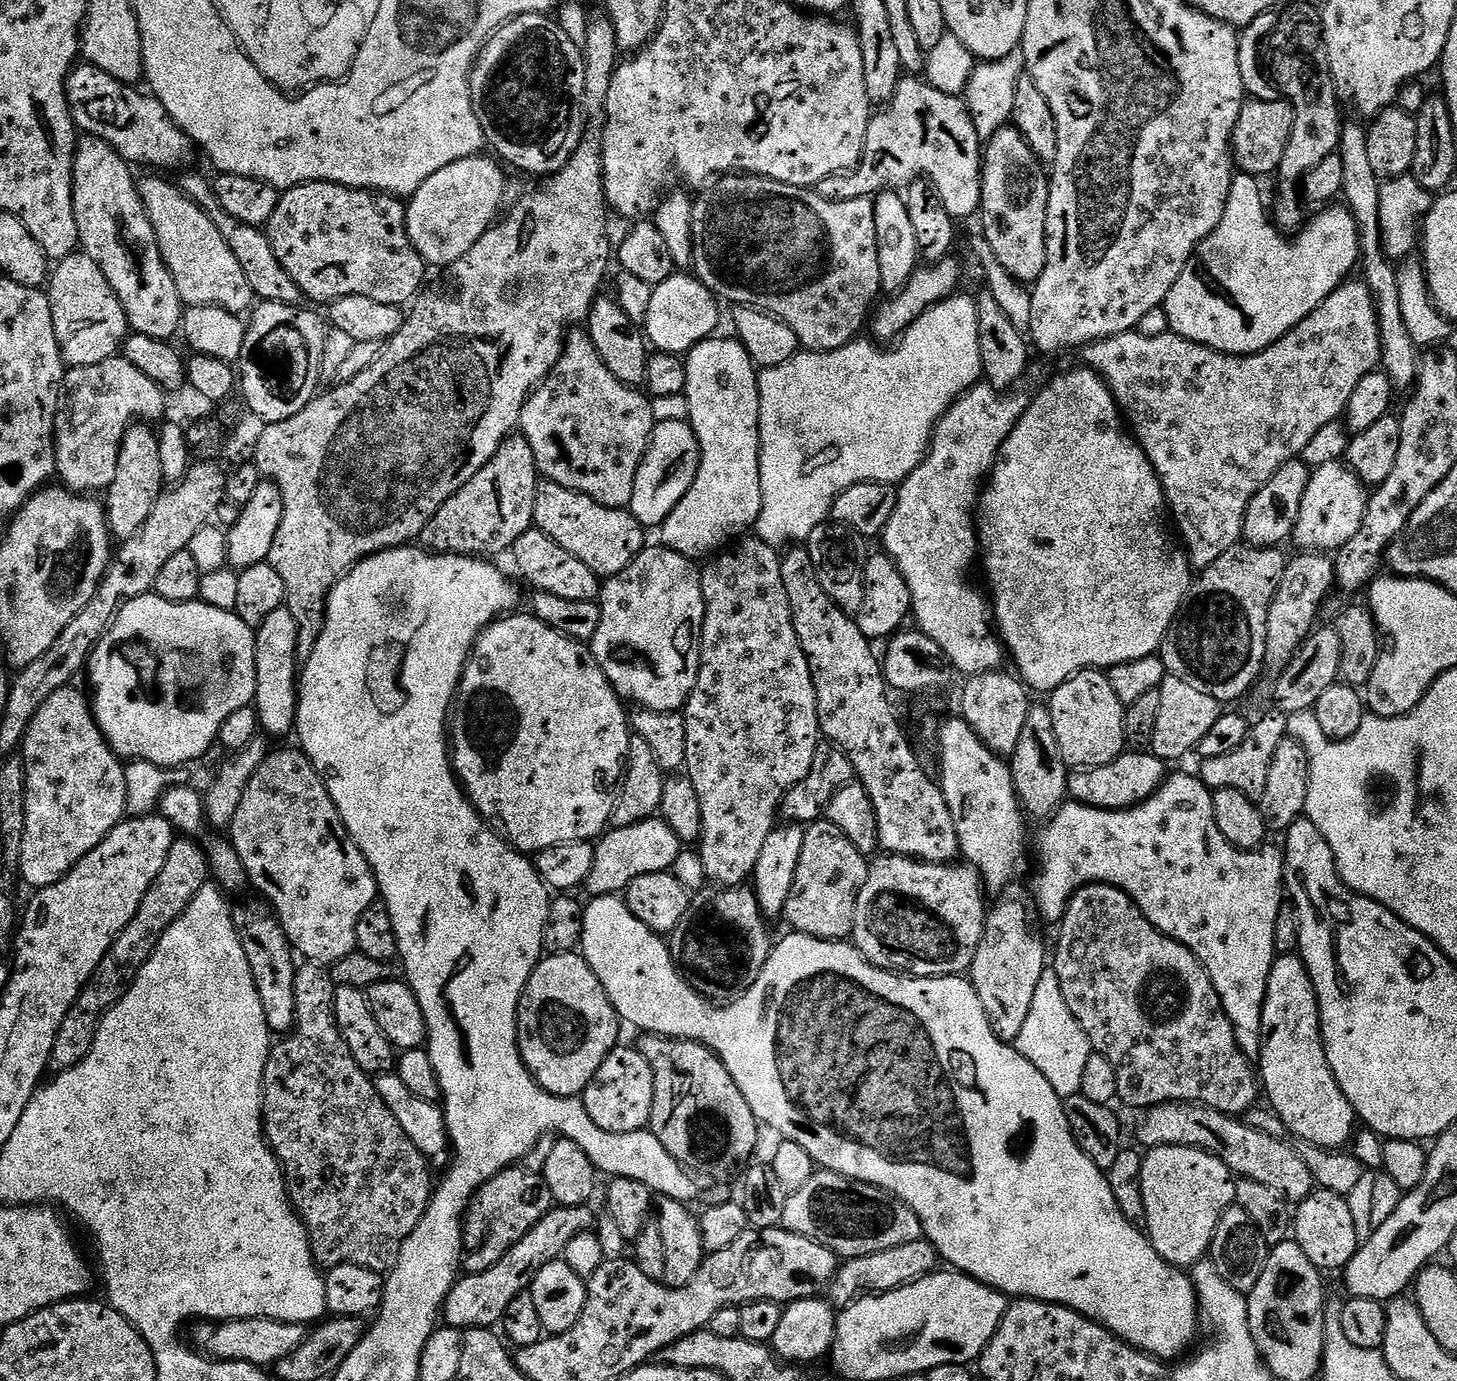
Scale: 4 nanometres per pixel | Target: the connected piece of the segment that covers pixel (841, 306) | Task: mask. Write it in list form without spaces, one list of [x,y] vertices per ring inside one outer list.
[[[728,174],[713,186],[709,192],[695,197],[692,206],[692,241],[694,242],[694,272],[698,279],[721,301],[729,300],[729,305],[742,308],[757,308],[776,316],[798,338],[800,348],[806,352],[829,352],[846,346],[861,335],[860,327],[865,327],[870,309],[877,303],[876,295],[881,295],[880,275],[878,274],[878,236],[874,234],[874,203],[869,197],[853,200],[831,200],[822,198],[819,191],[810,188],[790,186],[786,182],[774,182],[765,176]]]

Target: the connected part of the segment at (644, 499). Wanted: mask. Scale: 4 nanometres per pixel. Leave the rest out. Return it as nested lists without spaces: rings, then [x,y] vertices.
[[[688,420],[657,424],[652,431],[652,441],[648,443],[646,454],[638,466],[634,498],[630,505],[632,517],[648,530],[660,526],[691,489],[699,460],[699,443]]]

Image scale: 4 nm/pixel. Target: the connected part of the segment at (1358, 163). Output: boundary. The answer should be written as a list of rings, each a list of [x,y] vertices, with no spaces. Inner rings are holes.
[[[1348,124],[1343,125],[1340,133],[1340,146],[1338,154],[1342,158],[1342,200],[1360,231],[1360,255],[1362,257],[1362,268],[1364,264],[1363,283],[1368,285],[1372,291],[1372,300],[1376,303],[1376,317],[1380,323],[1380,354],[1382,357],[1383,371],[1387,372],[1397,389],[1411,389],[1416,382],[1416,365],[1418,363],[1418,347],[1410,340],[1405,323],[1402,322],[1402,313],[1398,300],[1398,280],[1396,278],[1397,269],[1393,261],[1387,259],[1384,254],[1380,240],[1379,228],[1379,192],[1382,185],[1380,177],[1374,174],[1374,169],[1370,167],[1370,150],[1368,149],[1368,134],[1365,125]]]

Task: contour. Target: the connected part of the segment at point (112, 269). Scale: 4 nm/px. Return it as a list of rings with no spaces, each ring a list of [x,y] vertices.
[[[85,135],[77,143],[72,175],[72,193],[74,194],[74,216],[78,218],[78,238],[80,248],[90,258],[98,262],[102,274],[110,282],[114,294],[122,302],[122,310],[128,319],[129,329],[137,336],[155,340],[173,339],[172,335],[181,331],[184,322],[184,300],[174,286],[174,278],[160,253],[160,243],[154,234],[154,226],[146,214],[146,206],[140,197],[137,177],[132,177],[133,169],[106,142],[96,136]]]

